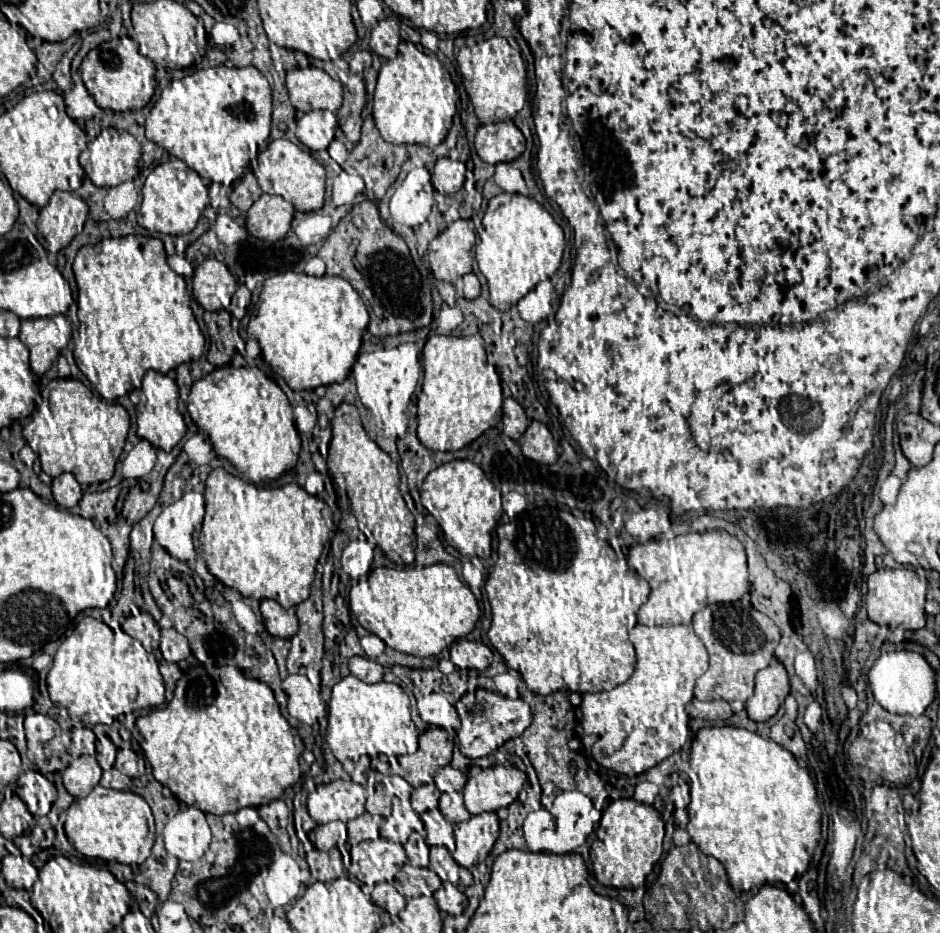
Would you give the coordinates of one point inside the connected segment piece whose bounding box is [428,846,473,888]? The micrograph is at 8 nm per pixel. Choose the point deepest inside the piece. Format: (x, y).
(442, 863)

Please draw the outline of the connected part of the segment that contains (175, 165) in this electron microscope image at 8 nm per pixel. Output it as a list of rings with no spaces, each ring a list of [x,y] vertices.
[[[173,158],[165,164],[159,164],[147,176],[137,222],[149,232],[161,232],[161,234],[173,234],[173,236],[189,234],[195,228],[207,204],[209,204],[207,186],[203,184],[201,176],[193,168],[189,168],[183,160]]]

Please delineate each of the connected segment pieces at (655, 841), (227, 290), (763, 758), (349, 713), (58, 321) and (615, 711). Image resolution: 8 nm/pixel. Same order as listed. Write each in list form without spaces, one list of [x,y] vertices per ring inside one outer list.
[[[619,798],[603,810],[596,835],[590,847],[595,879],[605,886],[639,888],[664,853],[661,842],[665,835],[665,821],[653,806],[637,804],[633,798]]]
[[[203,260],[195,268],[192,296],[205,310],[223,310],[231,303],[231,296],[237,290],[227,266],[219,260]]]
[[[711,726],[697,732],[691,745],[689,762],[687,832],[701,852],[717,858],[725,866],[733,890],[747,892],[761,884],[787,884],[807,872],[815,846],[822,840],[822,808],[819,808],[817,790],[809,772],[797,764],[789,750],[745,728]]]
[[[351,674],[339,680],[333,686],[331,700],[328,702],[328,727],[325,736],[333,756],[339,762],[357,762],[363,754],[367,754],[372,770],[394,778],[399,776],[398,772],[403,770],[397,766],[397,757],[410,755],[418,750],[418,739],[423,733],[415,728],[411,720],[413,705],[403,688],[397,684],[365,684]]]
[[[65,316],[23,320],[19,340],[29,348],[29,364],[37,376],[43,376],[57,360],[59,352],[71,340],[71,324]]]
[[[643,626],[629,630],[629,640],[637,652],[633,676],[607,692],[587,692],[581,702],[581,726],[591,738],[591,756],[605,768],[625,776],[637,776],[661,760],[679,752],[690,739],[689,716],[685,704],[693,700],[695,680],[709,668],[707,648],[701,644],[691,626]]]

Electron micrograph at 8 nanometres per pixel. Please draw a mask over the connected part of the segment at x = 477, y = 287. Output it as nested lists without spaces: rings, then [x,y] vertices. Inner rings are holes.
[[[473,272],[465,274],[463,278],[459,278],[455,282],[455,288],[457,288],[457,294],[463,296],[463,298],[467,298],[467,300],[477,298],[479,292],[481,292],[481,284],[479,284],[479,280],[477,280],[477,276]]]

